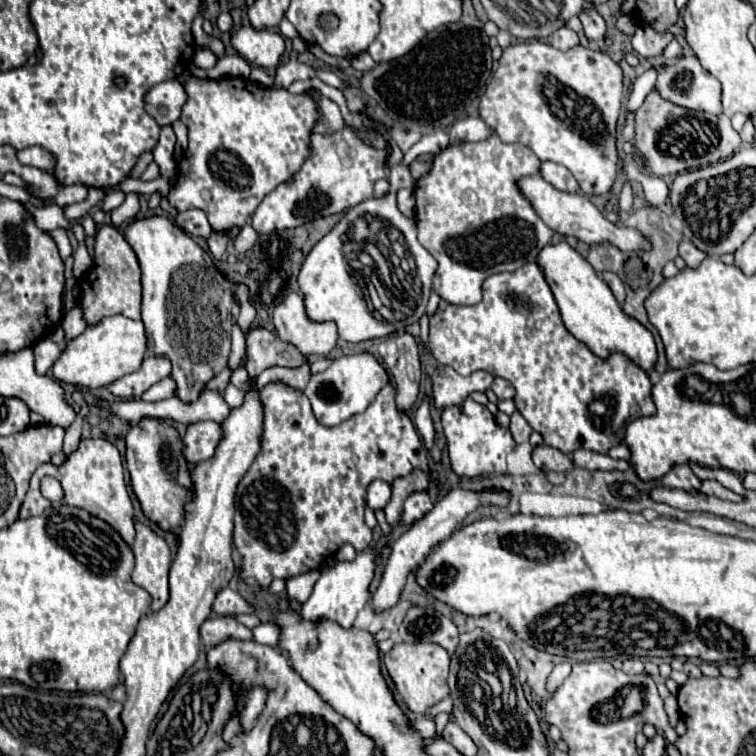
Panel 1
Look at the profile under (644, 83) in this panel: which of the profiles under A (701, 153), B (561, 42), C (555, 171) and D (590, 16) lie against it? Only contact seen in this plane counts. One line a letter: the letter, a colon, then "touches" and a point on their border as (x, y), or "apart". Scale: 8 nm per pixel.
A: touches (644, 100)
B: apart
C: apart
D: apart

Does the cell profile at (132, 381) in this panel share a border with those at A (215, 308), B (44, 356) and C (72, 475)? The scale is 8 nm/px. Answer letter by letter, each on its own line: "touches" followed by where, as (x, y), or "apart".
A: touches (164, 357)
B: apart
C: apart

